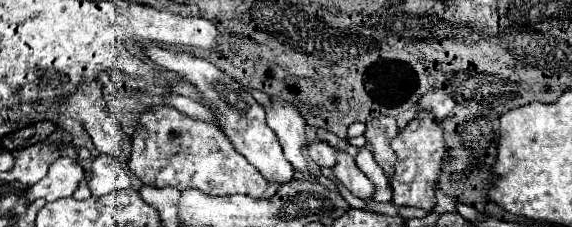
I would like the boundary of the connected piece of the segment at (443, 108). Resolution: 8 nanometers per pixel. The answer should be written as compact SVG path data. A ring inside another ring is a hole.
M436 89L436 91L428 91L426 95L422 95L416 109L430 109L434 111L436 119L444 119L454 109L454 105L456 101L444 89Z

